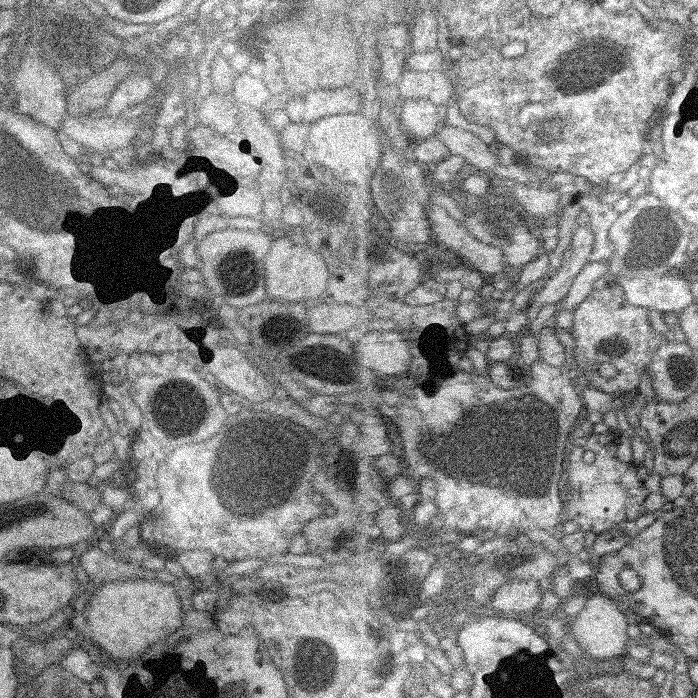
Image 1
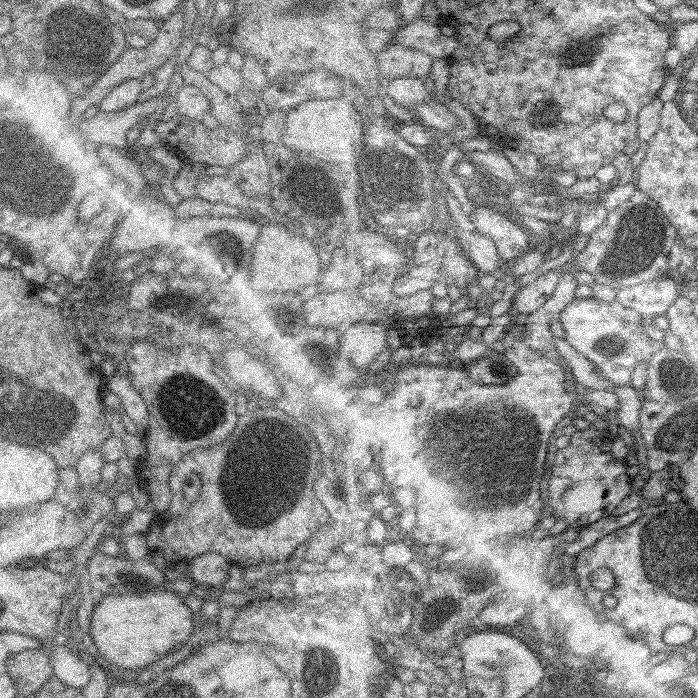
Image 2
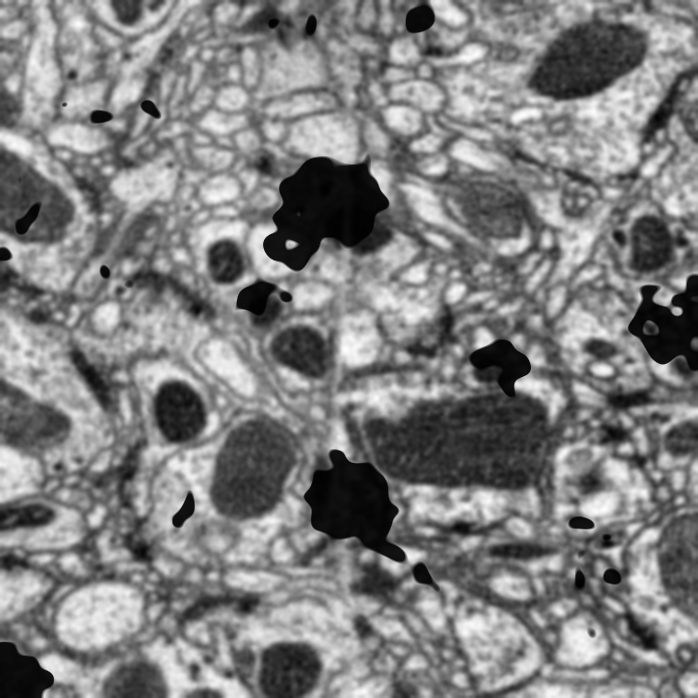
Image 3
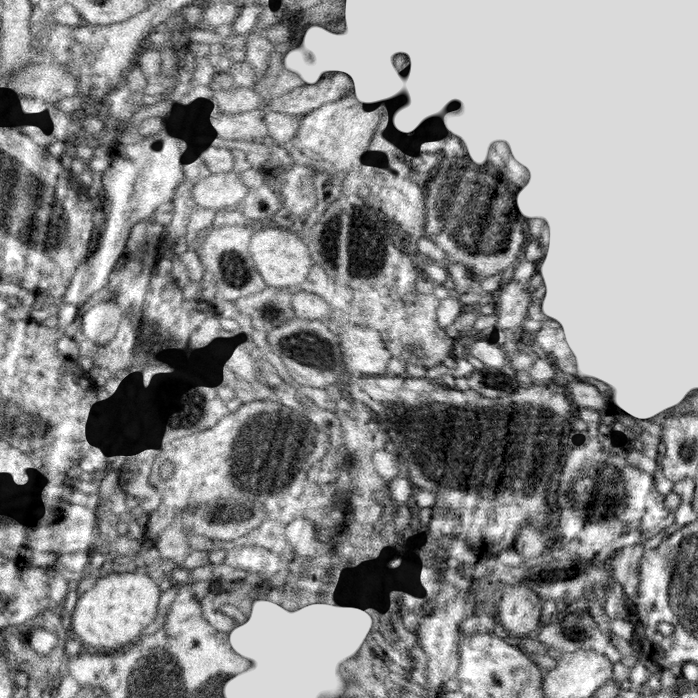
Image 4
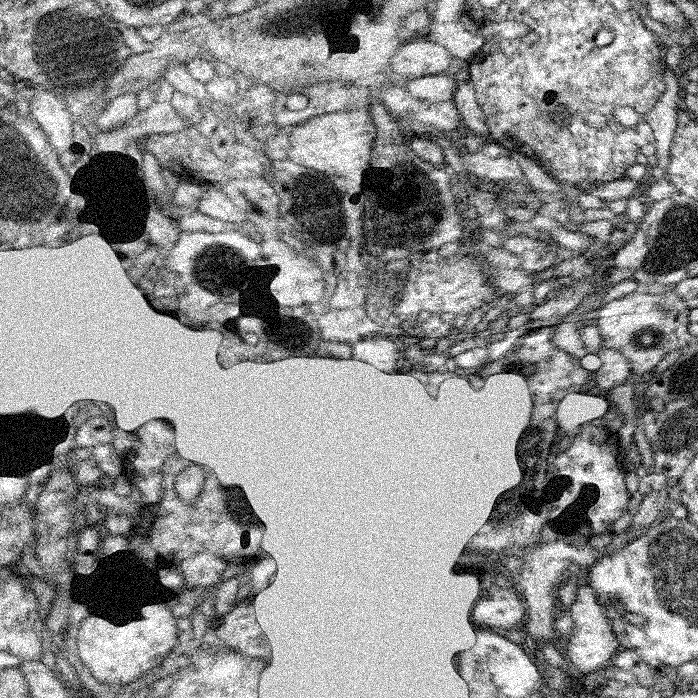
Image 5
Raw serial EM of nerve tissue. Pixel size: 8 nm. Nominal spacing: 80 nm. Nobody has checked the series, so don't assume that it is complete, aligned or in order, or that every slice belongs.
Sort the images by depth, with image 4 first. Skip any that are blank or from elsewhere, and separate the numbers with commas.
4, 3, 1, 2, 5

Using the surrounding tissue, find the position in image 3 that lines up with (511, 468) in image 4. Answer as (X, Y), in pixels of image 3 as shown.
(486, 461)

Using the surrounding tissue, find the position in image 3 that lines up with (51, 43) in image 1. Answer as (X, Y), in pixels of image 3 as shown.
(58, 54)

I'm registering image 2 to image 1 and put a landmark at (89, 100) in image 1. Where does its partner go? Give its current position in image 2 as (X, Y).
(88, 95)

